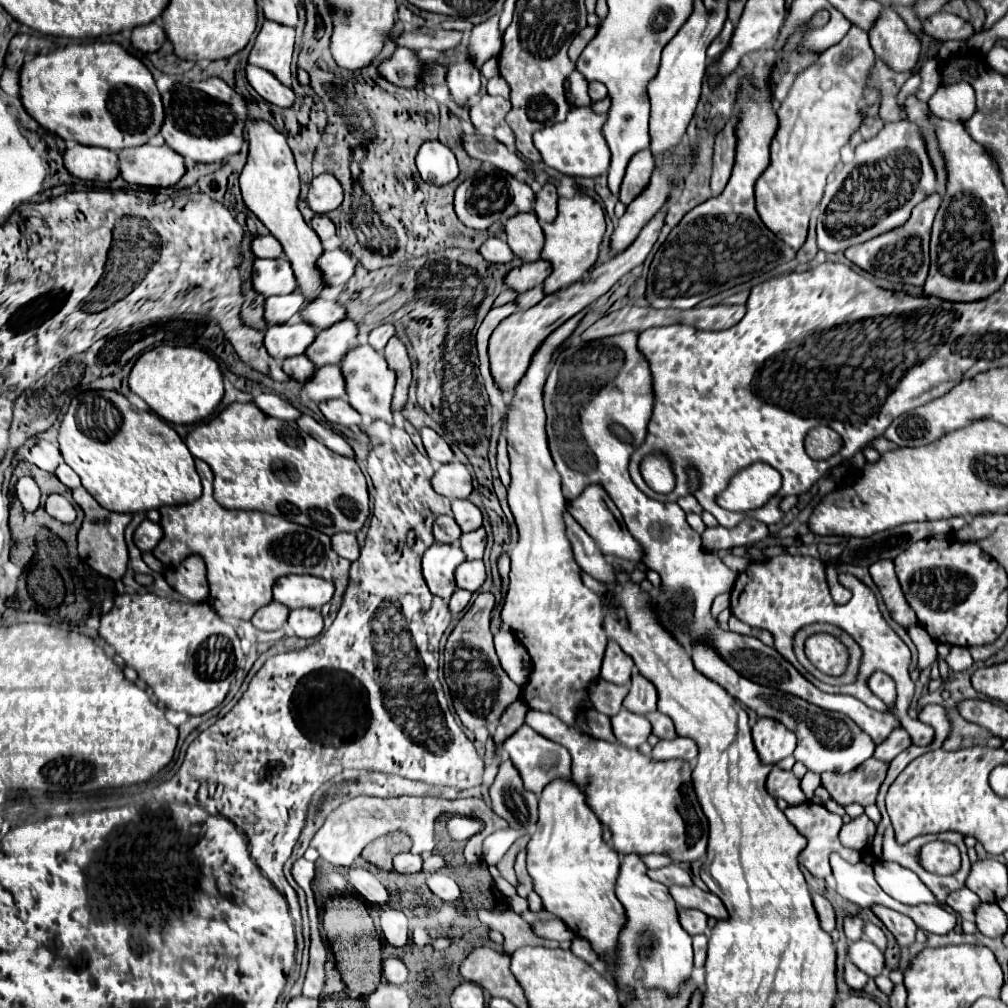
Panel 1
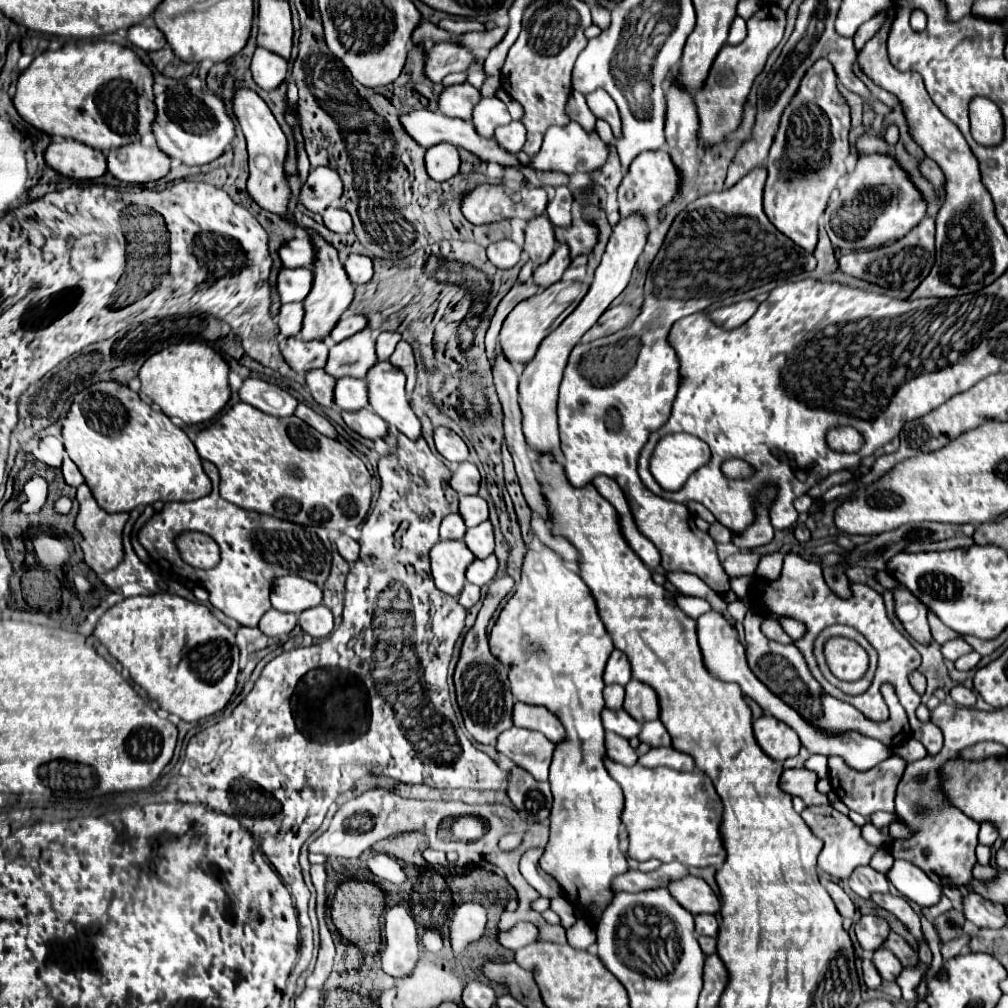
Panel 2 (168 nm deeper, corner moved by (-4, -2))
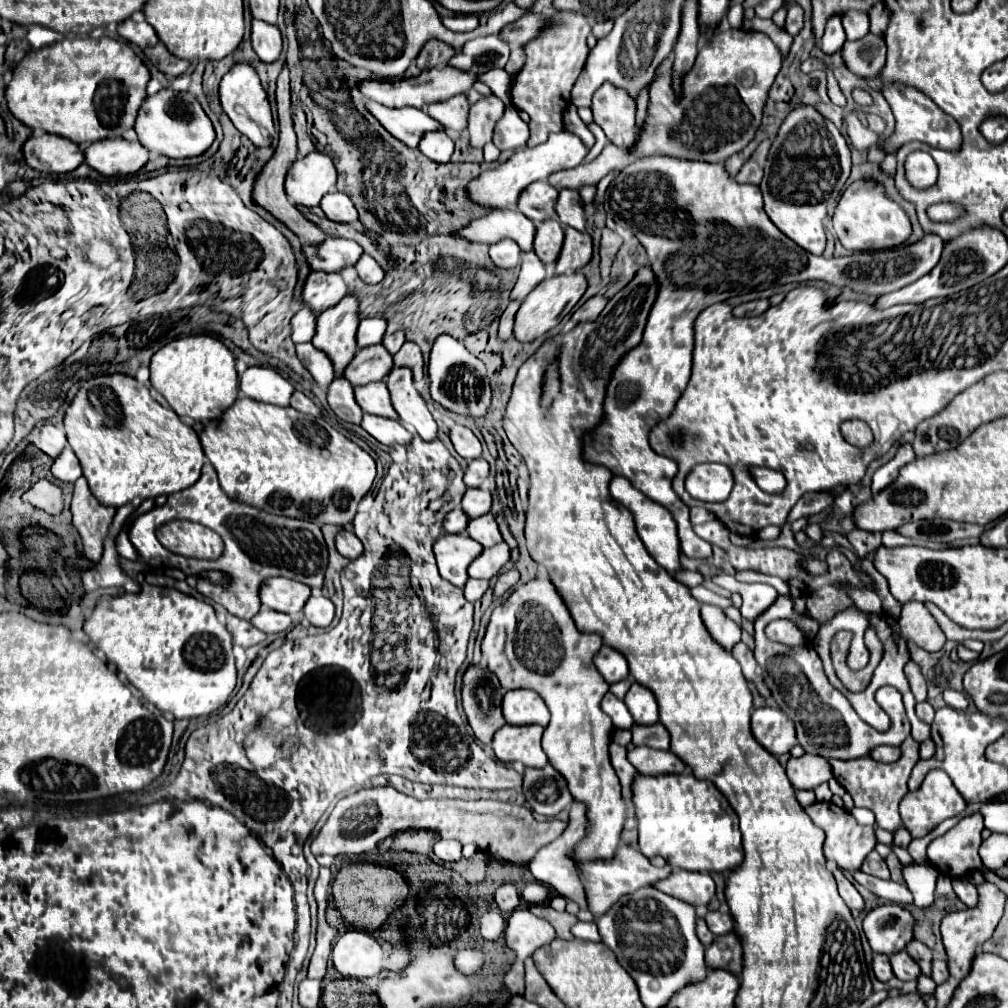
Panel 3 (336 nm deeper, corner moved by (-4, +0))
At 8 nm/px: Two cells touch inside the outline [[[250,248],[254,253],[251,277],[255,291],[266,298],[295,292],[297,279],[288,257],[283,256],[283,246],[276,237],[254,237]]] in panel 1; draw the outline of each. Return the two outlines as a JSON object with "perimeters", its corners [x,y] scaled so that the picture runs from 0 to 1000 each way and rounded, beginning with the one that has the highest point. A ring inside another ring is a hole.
{"perimeters":[[[[271,233],[252,235],[248,246],[252,251],[252,256],[276,257],[282,252],[279,240]]],[[[285,254],[276,257],[252,256],[250,261],[251,285],[262,295],[287,293],[296,283]]]]}

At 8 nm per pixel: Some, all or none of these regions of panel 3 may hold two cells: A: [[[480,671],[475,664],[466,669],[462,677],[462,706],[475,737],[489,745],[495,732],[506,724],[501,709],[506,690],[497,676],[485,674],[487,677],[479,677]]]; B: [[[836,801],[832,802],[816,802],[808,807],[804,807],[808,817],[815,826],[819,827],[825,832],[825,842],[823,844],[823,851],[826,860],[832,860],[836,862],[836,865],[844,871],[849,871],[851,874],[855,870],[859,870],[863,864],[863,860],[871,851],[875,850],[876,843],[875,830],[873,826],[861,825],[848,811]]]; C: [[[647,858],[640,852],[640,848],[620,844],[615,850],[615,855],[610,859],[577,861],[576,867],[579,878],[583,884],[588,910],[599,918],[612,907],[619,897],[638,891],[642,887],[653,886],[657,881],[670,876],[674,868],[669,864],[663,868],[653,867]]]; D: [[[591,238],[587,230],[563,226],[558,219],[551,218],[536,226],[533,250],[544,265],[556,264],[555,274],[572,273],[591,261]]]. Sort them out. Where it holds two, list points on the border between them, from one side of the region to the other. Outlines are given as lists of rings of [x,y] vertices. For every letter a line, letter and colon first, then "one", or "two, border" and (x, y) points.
A: one
B: one
C: one
D: two, border (563, 226), (563, 242), (556, 258), (556, 263)

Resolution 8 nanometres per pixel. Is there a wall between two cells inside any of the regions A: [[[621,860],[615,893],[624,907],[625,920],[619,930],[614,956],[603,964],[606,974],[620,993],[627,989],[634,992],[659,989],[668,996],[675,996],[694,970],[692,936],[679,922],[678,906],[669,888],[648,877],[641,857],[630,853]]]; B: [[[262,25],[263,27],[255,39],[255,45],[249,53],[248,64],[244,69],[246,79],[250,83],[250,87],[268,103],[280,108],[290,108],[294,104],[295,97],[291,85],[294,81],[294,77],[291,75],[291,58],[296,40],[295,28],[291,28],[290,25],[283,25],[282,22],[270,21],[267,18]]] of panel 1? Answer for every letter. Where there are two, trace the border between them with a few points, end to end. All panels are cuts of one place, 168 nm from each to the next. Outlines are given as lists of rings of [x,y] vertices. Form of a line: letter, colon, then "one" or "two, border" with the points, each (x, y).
A: one
B: two, border (248, 64), (266, 68), (291, 88)

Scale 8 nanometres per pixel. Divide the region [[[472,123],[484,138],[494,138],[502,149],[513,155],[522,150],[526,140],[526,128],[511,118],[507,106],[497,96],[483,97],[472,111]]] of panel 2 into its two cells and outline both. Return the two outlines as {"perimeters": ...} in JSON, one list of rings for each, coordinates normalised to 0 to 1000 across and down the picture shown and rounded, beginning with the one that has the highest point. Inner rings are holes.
{"perimeters":[[[[493,95],[479,96],[471,103],[468,110],[468,122],[480,137],[490,137],[492,127],[510,120],[503,105]]],[[[507,120],[503,124],[492,127],[490,138],[498,148],[512,154],[518,149],[519,143],[521,143],[522,127],[516,120]]]]}

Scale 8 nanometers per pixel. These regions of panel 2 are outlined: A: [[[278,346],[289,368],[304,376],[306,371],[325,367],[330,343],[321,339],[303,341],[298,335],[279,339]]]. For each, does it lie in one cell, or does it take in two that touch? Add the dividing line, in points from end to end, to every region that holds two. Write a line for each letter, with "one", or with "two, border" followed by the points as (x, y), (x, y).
A: one

